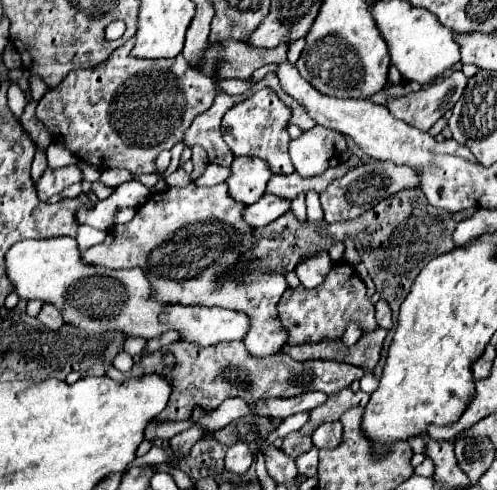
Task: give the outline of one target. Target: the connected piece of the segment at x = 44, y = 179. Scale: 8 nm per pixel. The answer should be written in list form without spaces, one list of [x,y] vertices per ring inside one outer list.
[[[65,166],[59,170],[47,168],[35,182],[35,188],[43,198],[51,198],[75,182],[81,182],[81,170],[77,166]]]

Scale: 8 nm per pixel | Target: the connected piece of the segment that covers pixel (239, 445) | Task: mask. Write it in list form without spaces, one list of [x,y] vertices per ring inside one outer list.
[[[237,440],[225,454],[225,468],[233,474],[245,474],[253,462],[253,452],[245,440]]]

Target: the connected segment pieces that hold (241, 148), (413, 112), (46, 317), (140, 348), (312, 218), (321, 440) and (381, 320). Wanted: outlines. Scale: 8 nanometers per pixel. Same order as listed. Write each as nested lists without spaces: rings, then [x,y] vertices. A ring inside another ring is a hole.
[[[263,88],[245,102],[233,106],[223,116],[223,126],[221,126],[223,140],[229,144],[235,156],[257,156],[269,164],[269,170],[273,174],[291,174],[295,172],[287,152],[291,138],[285,130],[289,116],[291,110],[277,98],[277,94],[271,88]]]
[[[455,70],[451,76],[441,78],[437,84],[425,86],[419,92],[411,92],[399,98],[389,98],[385,108],[405,124],[427,132],[439,118],[453,110],[467,86],[467,76]]]
[[[45,304],[43,310],[41,310],[41,314],[37,316],[37,320],[43,322],[43,324],[45,324],[47,328],[51,328],[51,330],[57,330],[57,328],[65,326],[65,320],[63,320],[61,312],[59,312],[57,308],[53,308],[53,304]]]
[[[129,338],[123,343],[123,351],[130,354],[142,356],[147,340],[144,338]]]
[[[307,192],[307,220],[309,222],[321,222],[323,220],[317,192]]]
[[[325,422],[313,432],[313,444],[317,448],[335,448],[341,444],[341,424],[339,422]]]
[[[379,300],[379,302],[375,304],[375,320],[377,320],[377,324],[379,324],[381,328],[391,330],[391,326],[393,326],[391,308],[389,308],[389,304],[387,304],[385,300]]]

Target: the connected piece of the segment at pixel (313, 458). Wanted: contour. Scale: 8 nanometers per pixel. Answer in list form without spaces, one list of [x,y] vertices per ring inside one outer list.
[[[313,446],[309,452],[305,452],[305,456],[299,456],[297,460],[295,460],[295,464],[297,464],[297,468],[299,468],[299,472],[317,472],[317,448]]]

